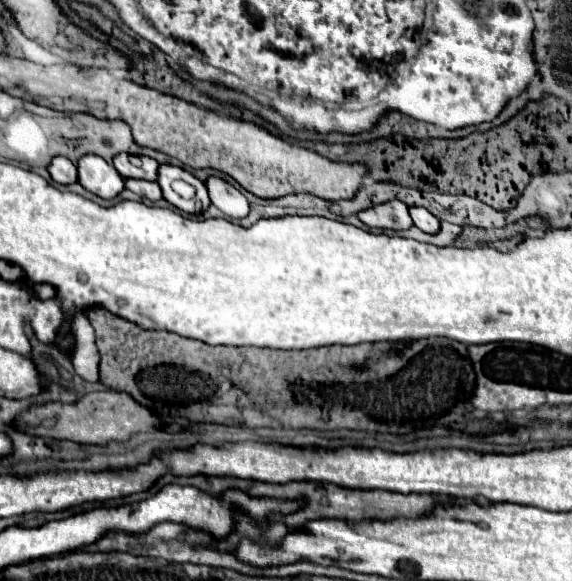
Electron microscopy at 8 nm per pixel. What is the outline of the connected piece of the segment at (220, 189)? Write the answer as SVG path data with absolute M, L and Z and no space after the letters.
M208 176L208 180L204 184L206 184L206 190L208 190L212 204L218 210L222 210L226 216L236 218L236 220L248 216L246 196L238 188L234 188L230 182L226 182L220 176Z

